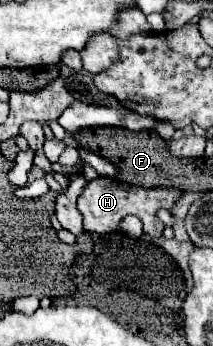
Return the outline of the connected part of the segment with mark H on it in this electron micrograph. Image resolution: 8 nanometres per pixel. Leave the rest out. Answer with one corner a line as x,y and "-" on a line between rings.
98,177
90,181
82,195
78,197
78,211
84,215
84,229
94,231
94,233
112,233
118,229
118,223
126,215
136,215
144,223
144,233
160,237
164,225
156,219
158,209
170,209
176,199
180,197
178,189
146,189
146,187
136,187
136,185
126,185
116,179
106,179

